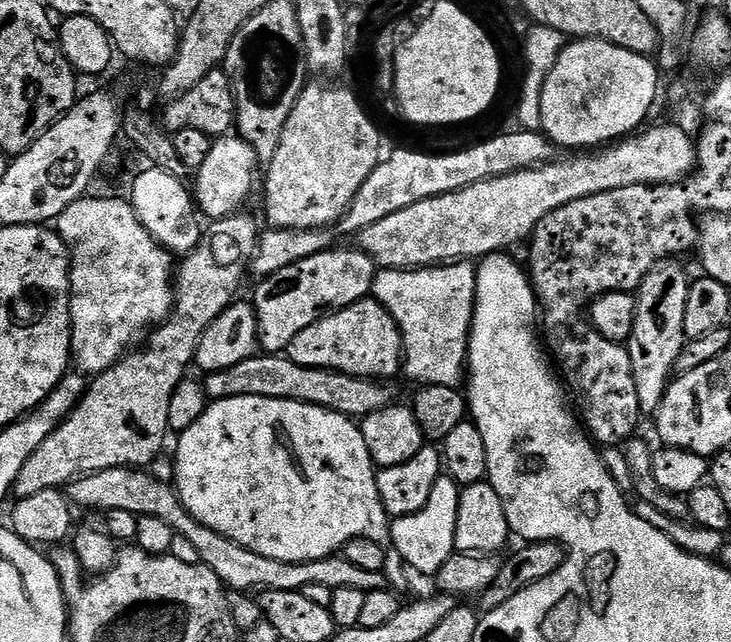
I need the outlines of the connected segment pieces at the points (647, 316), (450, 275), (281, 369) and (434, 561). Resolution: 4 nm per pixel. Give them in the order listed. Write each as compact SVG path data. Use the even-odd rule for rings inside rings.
M673 258L654 265L634 293L636 317L626 347L630 354L630 366L634 370L634 386L638 386L640 410L644 414L655 414L659 410L676 372L678 354L682 354L686 343L684 323L690 275L680 263L679 259Z
M450 262L419 269L379 269L372 283L373 297L394 318L403 338L403 371L419 385L450 385L459 387L466 374L468 336L472 328L473 306L476 303L477 276L473 263Z
M255 354L246 362L238 362L238 366L230 366L230 370L207 373L202 383L208 391L209 401L243 396L286 398L320 405L353 418L363 418L374 410L384 409L395 399L389 385L383 381L346 375L328 368L304 367L284 354Z
M441 474L438 482L434 482L434 490L430 494L426 506L418 510L418 514L397 516L391 521L391 547L396 548L395 555L403 560L413 573L425 572L428 578L435 577L436 571L456 551L456 527L458 526L458 502L462 488L451 476Z

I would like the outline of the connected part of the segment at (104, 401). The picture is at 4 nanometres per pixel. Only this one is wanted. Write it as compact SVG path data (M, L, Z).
M244 215L227 216L207 225L200 244L179 261L174 276L172 313L163 324L153 327L147 333L149 336L144 348L137 347L129 351L117 364L99 373L89 383L88 393L80 399L80 405L52 431L50 438L46 438L38 450L34 450L34 454L30 454L30 458L26 458L26 466L22 466L22 474L18 474L16 479L14 492L17 497L66 486L80 476L89 476L91 472L111 468L143 469L163 450L164 439L170 436L168 419L174 386L178 386L178 382L189 375L188 367L193 367L198 342L202 342L206 326L210 326L210 322L214 322L214 318L218 318L218 314L222 314L222 310L229 308L237 299L236 291L244 280L243 264L247 265L255 257L257 241L262 232L256 229L254 217Z

